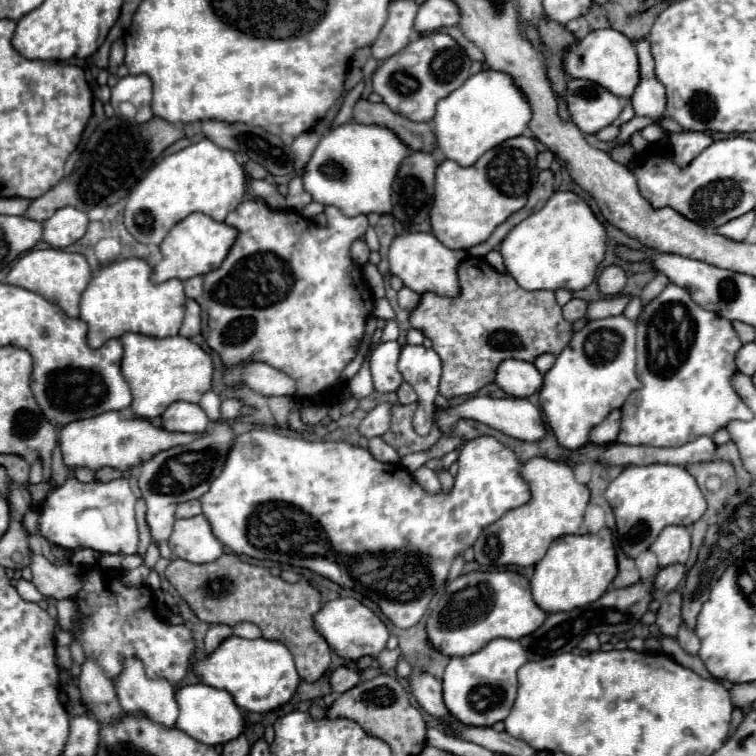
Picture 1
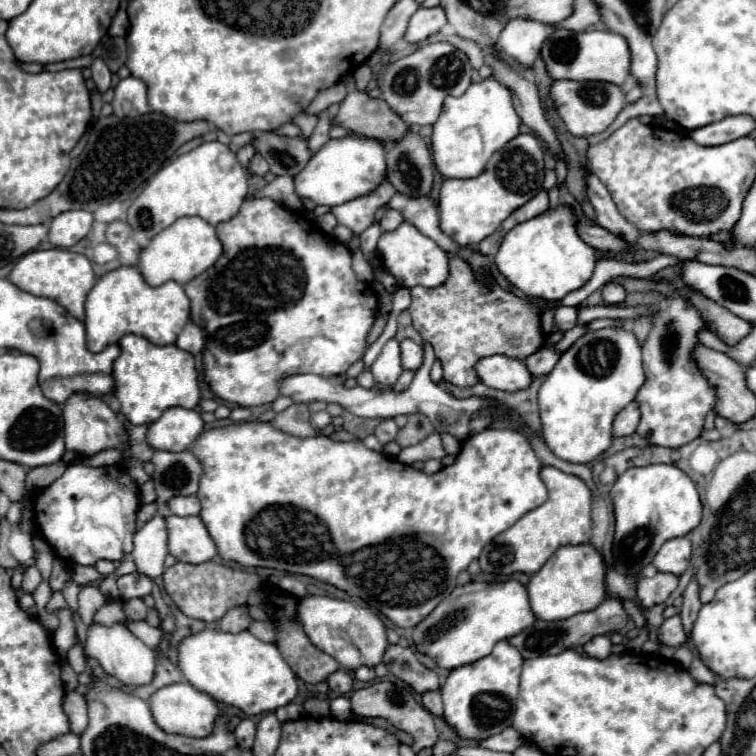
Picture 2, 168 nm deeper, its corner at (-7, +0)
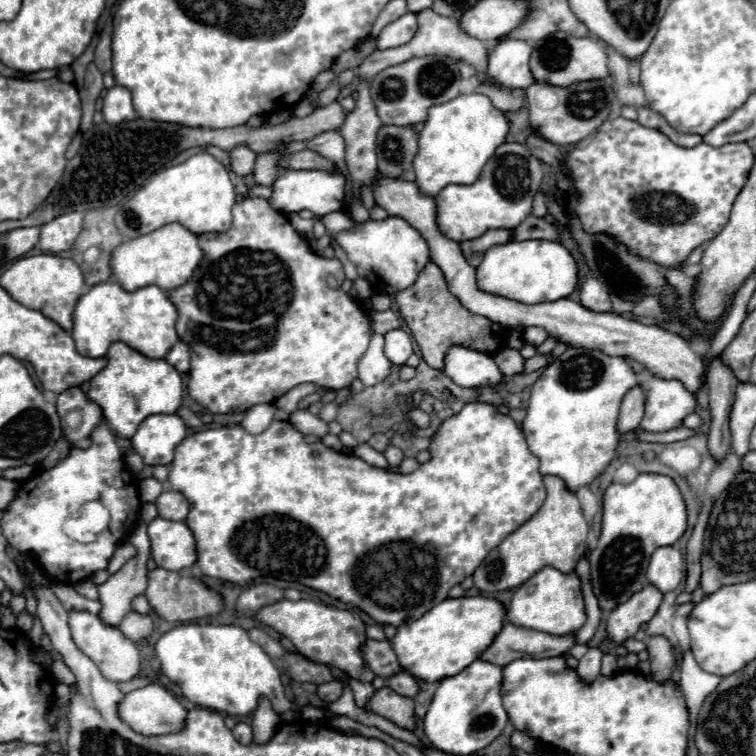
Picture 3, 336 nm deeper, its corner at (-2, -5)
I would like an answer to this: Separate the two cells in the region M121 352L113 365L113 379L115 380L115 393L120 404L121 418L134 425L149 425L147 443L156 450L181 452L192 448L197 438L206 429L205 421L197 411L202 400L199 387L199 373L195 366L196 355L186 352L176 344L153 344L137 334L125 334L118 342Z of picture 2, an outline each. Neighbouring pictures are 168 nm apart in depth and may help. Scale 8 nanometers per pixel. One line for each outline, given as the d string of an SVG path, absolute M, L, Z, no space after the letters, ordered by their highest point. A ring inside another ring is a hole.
M125 334L118 342L121 352L113 365L113 379L115 380L115 393L120 404L121 418L128 420L134 425L151 425L158 420L165 410L171 407L197 409L202 400L201 388L199 387L199 373L195 366L196 355L186 352L176 344L157 345L153 344L137 334Z
M171 407L149 425L147 443L155 451L181 452L192 448L206 428L197 409Z

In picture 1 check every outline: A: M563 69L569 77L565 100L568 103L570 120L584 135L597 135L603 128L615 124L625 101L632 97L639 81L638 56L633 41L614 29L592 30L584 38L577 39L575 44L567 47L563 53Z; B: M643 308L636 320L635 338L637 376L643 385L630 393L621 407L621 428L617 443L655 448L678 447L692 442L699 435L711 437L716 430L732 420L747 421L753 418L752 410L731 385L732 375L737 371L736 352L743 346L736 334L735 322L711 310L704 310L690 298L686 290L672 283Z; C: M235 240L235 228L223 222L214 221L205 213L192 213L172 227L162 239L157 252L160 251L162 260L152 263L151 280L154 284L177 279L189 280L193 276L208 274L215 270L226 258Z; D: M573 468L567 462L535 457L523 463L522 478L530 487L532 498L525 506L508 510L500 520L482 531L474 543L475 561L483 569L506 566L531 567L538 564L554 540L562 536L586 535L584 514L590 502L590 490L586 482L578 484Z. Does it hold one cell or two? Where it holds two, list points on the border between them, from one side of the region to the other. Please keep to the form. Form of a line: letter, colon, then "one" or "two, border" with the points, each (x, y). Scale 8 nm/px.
A: two, border (569, 79), (589, 79), (625, 100)
B: one
C: one
D: one

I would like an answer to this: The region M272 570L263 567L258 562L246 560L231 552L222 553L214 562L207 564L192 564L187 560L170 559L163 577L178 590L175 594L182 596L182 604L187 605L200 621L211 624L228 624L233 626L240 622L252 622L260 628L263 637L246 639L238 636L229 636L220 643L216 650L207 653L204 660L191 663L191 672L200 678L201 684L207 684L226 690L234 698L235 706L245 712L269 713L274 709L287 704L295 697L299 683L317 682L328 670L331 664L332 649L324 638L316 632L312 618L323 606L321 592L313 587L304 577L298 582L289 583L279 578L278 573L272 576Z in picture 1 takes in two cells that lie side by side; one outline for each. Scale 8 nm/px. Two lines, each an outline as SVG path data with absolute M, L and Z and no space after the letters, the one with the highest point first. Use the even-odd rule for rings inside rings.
M231 552L222 553L214 562L207 564L192 564L187 560L170 559L163 577L178 590L175 594L182 596L182 604L187 605L200 621L211 624L228 624L233 626L240 622L252 622L260 628L265 639L281 642L292 654L299 678L304 682L317 682L328 670L331 664L332 649L326 644L324 638L316 632L312 618L323 606L321 592L313 587L312 583L304 577L298 582L289 583L279 578L278 573L272 576L272 570L263 567L258 562L246 560Z
M229 636L216 650L207 653L204 660L191 663L191 672L207 684L226 690L234 698L235 706L245 712L269 713L287 704L295 697L301 678L298 676L292 654L281 642L264 637L246 639Z

